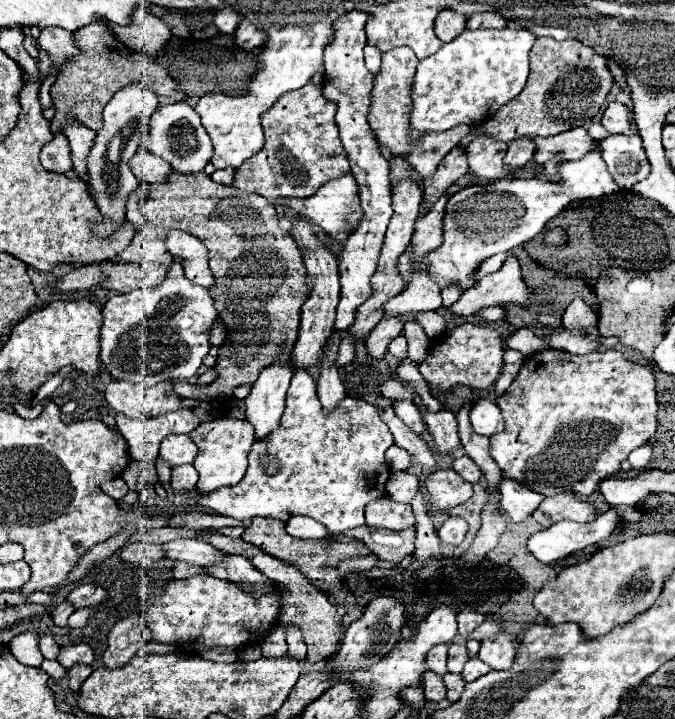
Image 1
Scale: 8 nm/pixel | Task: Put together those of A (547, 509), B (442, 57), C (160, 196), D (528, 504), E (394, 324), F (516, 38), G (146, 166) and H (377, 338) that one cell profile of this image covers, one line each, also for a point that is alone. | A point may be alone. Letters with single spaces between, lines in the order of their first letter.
A
B F
C
D
E H
G

